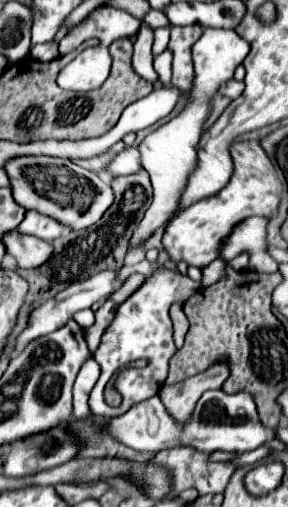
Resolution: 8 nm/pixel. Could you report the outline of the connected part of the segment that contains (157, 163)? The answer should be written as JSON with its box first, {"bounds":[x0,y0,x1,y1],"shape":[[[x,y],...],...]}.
{"bounds":[131,29,249,247],"shape":[[[205,29],[191,51],[193,51],[195,77],[193,77],[193,83],[191,83],[193,87],[185,93],[187,95],[185,105],[181,107],[181,111],[175,117],[171,117],[161,127],[153,129],[139,143],[141,163],[145,167],[145,171],[151,175],[151,183],[153,183],[153,203],[147,209],[143,221],[139,223],[139,227],[135,229],[135,233],[131,237],[131,245],[135,245],[135,247],[143,245],[157,229],[165,227],[167,221],[171,219],[173,211],[179,207],[179,201],[181,201],[181,195],[187,187],[187,181],[193,175],[197,161],[199,161],[197,145],[199,145],[199,139],[205,133],[203,125],[211,115],[213,97],[219,95],[219,89],[233,79],[237,65],[241,65],[243,59],[247,57],[247,53],[249,53],[249,43],[243,37],[239,37],[235,31]]]}

